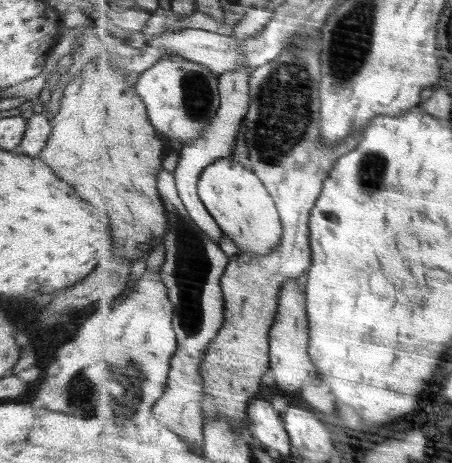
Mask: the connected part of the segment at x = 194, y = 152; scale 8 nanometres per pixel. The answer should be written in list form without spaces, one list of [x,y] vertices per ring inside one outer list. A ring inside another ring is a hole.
[[[244,67],[243,69],[234,69],[221,76],[220,90],[222,105],[214,122],[211,122],[211,125],[206,128],[202,137],[189,142],[188,147],[184,147],[184,149],[179,151],[180,159],[175,171],[179,185],[179,193],[187,209],[190,211],[192,218],[194,218],[195,221],[199,223],[199,226],[206,230],[218,244],[222,242],[224,232],[220,223],[211,213],[211,210],[204,204],[199,193],[199,182],[208,166],[212,166],[212,164],[220,159],[228,159],[232,152],[234,152],[234,146],[236,146],[238,136],[240,136],[240,128],[242,128],[242,123],[245,122],[252,107],[251,80],[254,73],[254,69]]]

